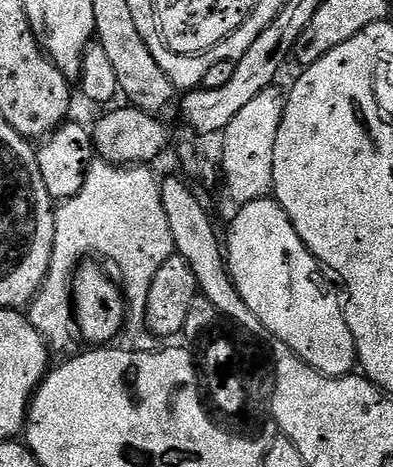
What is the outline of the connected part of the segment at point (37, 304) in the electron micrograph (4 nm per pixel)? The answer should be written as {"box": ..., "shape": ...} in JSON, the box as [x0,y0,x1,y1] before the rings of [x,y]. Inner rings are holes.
{"box":[28,159,175,350],"shape":[[[95,159],[90,164],[88,175],[84,179],[84,187],[72,199],[61,202],[54,215],[54,250],[52,263],[48,267],[48,275],[40,287],[40,291],[28,306],[29,324],[36,327],[43,341],[51,350],[66,349],[76,341],[76,322],[74,319],[74,274],[79,265],[87,259],[111,261],[118,268],[121,288],[128,302],[128,313],[131,318],[145,318],[148,303],[148,289],[152,287],[152,279],[156,279],[156,271],[164,264],[164,259],[175,256],[172,231],[168,227],[168,215],[164,215],[162,202],[162,186],[159,178],[154,178],[153,168],[146,165],[118,165],[111,161]]]}

